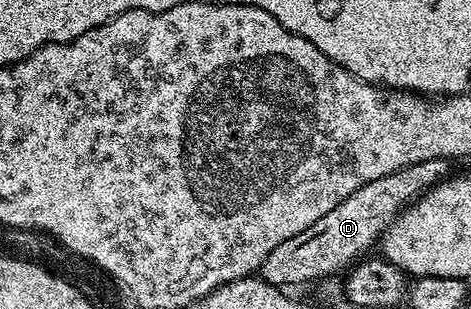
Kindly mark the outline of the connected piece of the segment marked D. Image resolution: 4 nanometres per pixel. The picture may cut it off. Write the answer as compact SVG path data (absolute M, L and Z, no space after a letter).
M446 159L421 161L417 165L409 165L397 173L389 173L389 177L377 177L377 181L369 181L369 185L361 185L357 193L349 193L341 205L329 209L325 217L313 221L309 229L301 229L297 237L289 237L289 241L281 241L257 272L258 278L269 285L280 289L292 289L302 283L311 283L325 275L335 274L341 267L348 268L360 257L366 256L371 246L382 238L388 225L395 220L404 207L414 203L420 195L431 190L449 174L449 163Z

